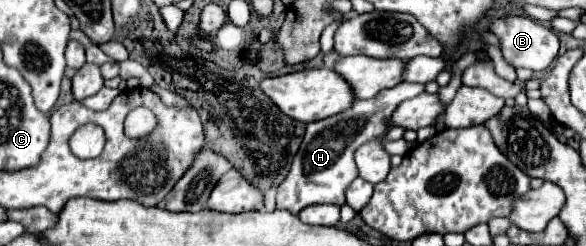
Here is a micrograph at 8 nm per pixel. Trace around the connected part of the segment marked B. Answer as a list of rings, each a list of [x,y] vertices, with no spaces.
[[[506,16],[506,18],[500,18],[500,20],[494,20],[492,24],[492,34],[496,34],[500,40],[502,40],[502,54],[504,58],[516,66],[516,68],[530,68],[534,72],[540,72],[540,70],[546,70],[552,60],[556,58],[558,54],[558,48],[560,48],[560,40],[556,36],[556,32],[528,16]]]

